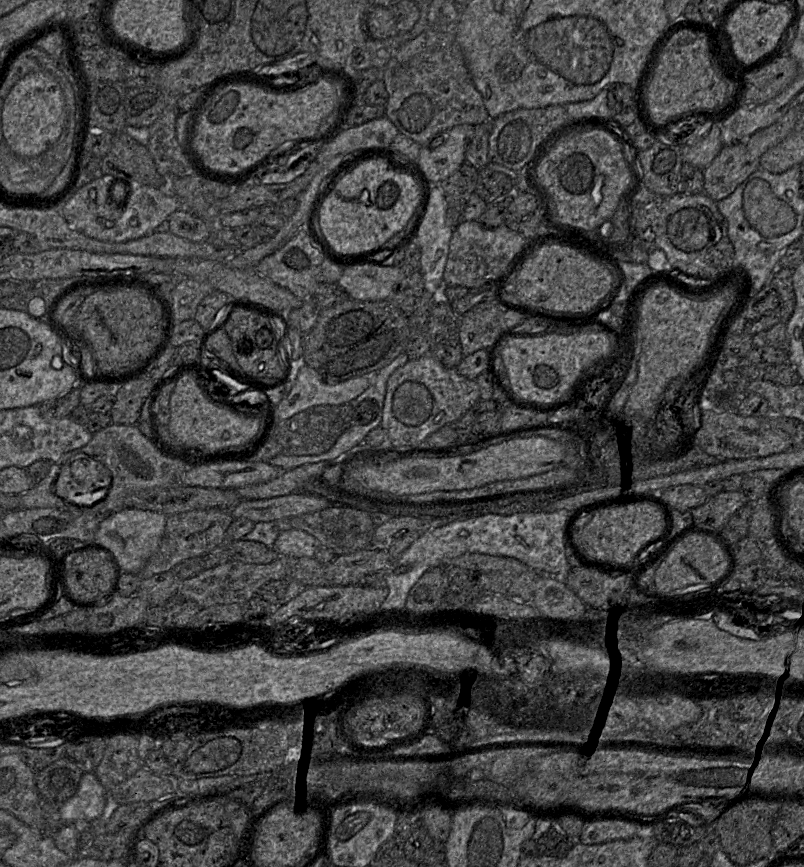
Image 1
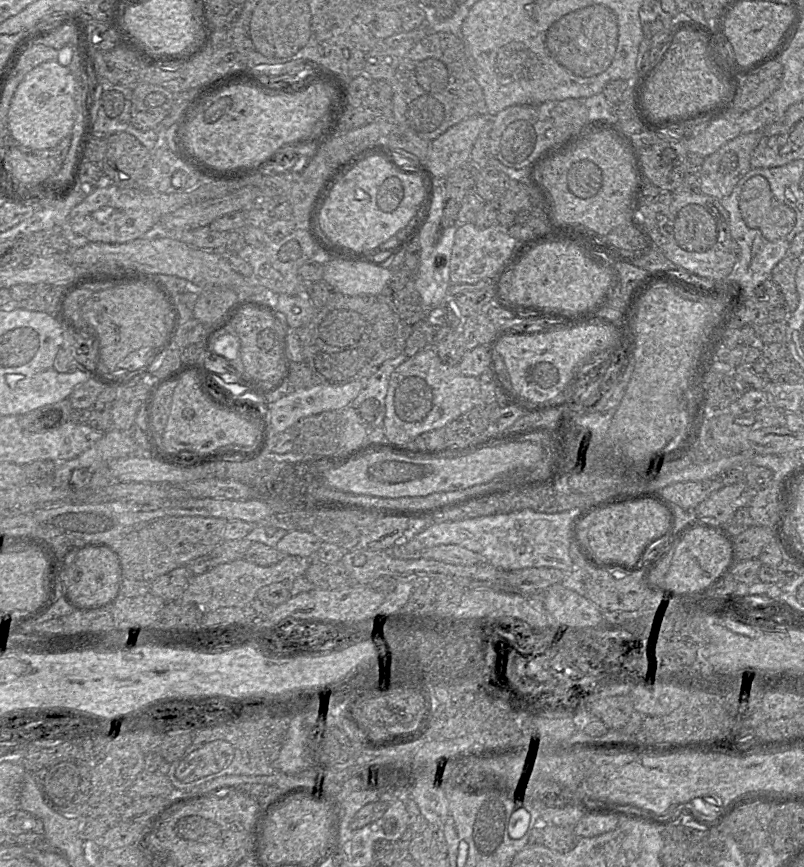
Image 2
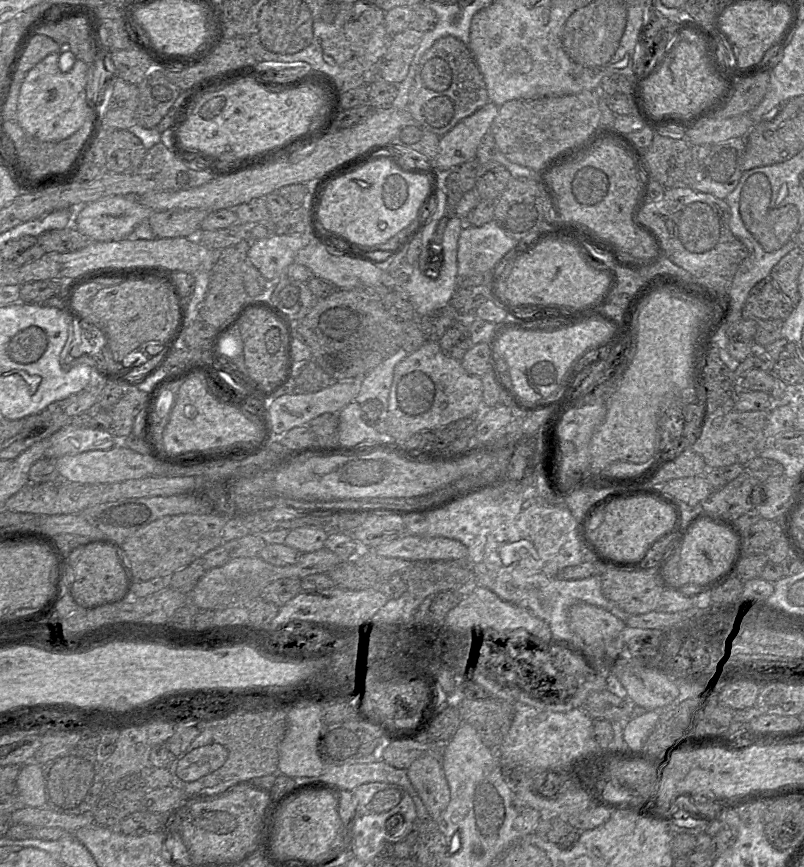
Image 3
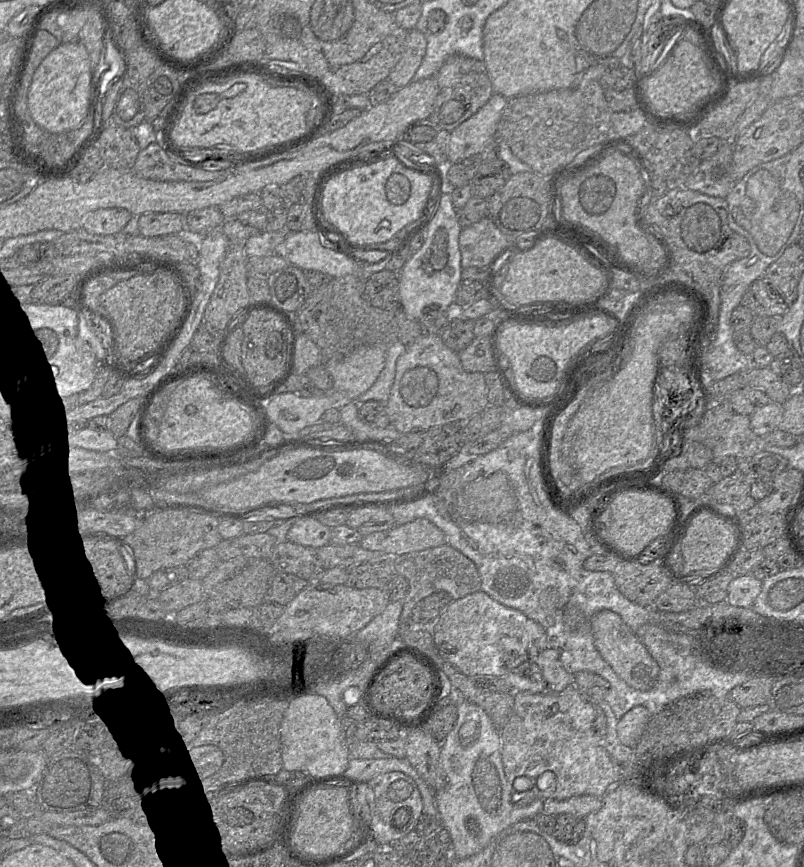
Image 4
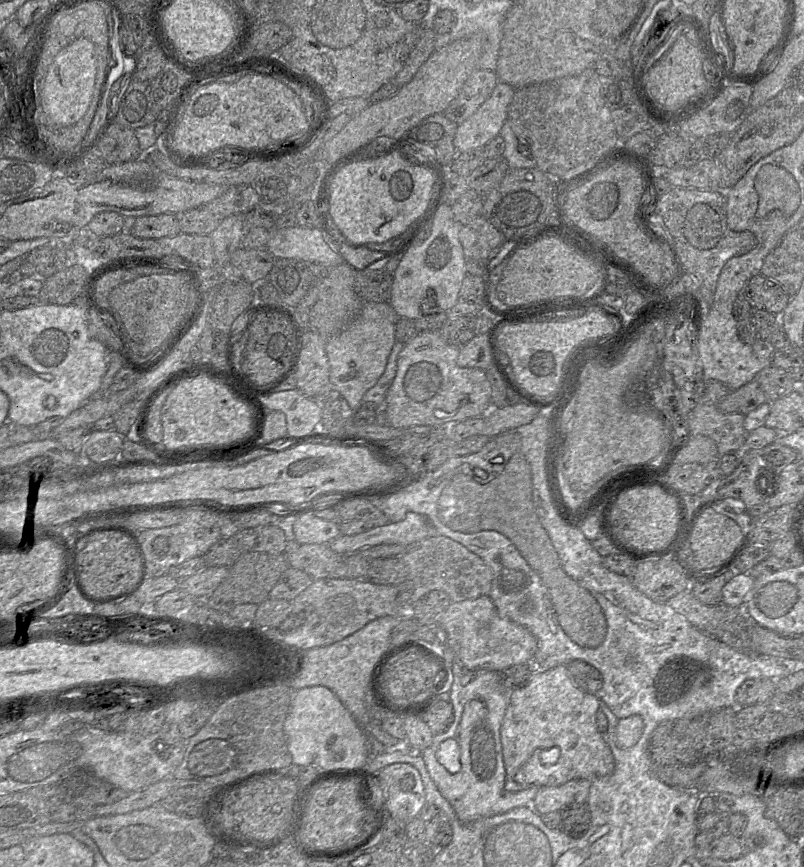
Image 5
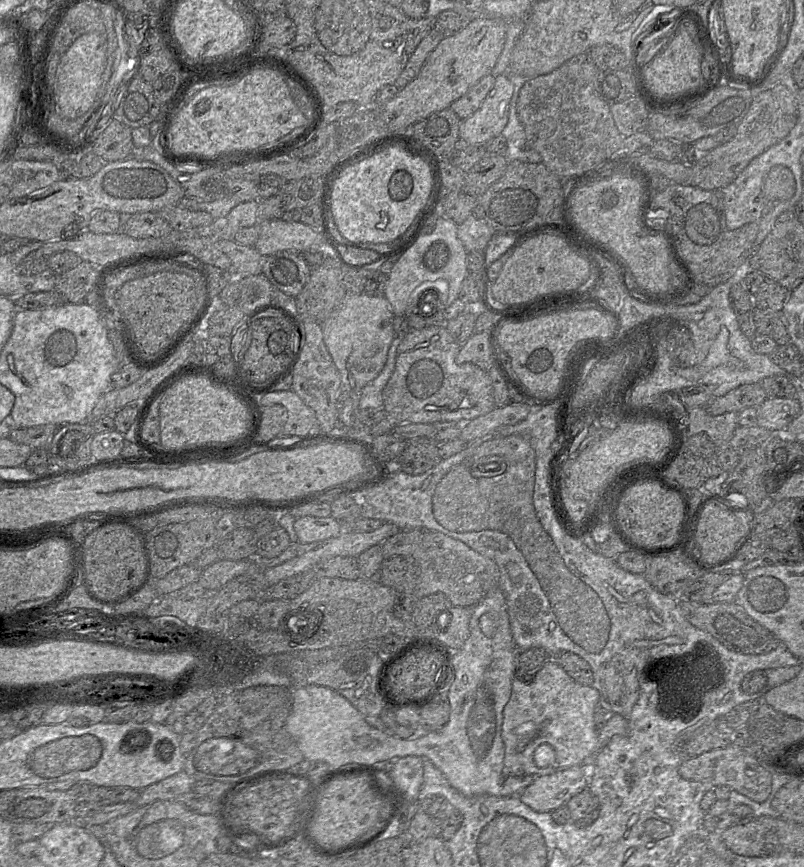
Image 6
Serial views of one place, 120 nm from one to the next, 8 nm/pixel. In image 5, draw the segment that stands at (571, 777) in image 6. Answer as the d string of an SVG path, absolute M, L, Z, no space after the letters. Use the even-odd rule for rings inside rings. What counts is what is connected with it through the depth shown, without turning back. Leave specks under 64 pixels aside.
M573 779L559 786L539 787L530 806L539 815L587 802L591 780Z

